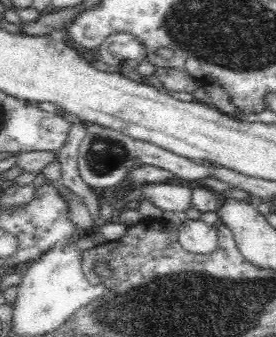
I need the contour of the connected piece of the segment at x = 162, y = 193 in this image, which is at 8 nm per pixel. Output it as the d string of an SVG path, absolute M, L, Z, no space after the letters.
M174 183L143 184L146 202L162 211L182 211L192 207L192 188Z

